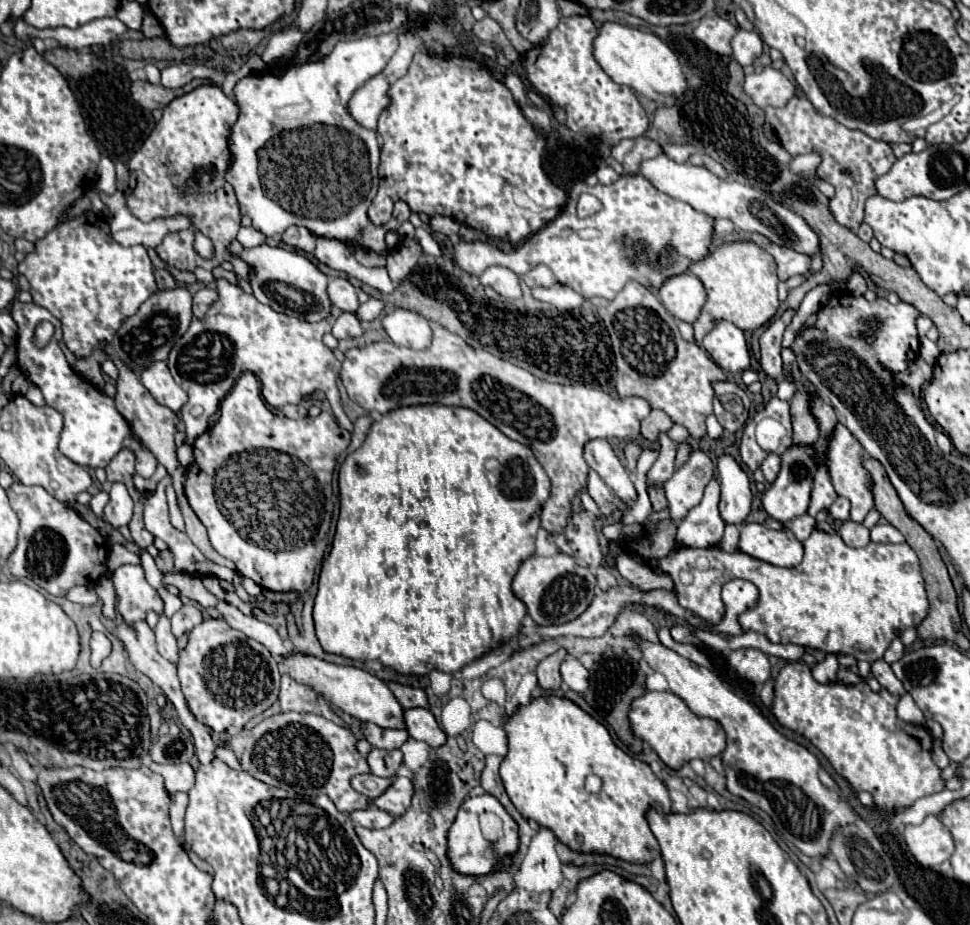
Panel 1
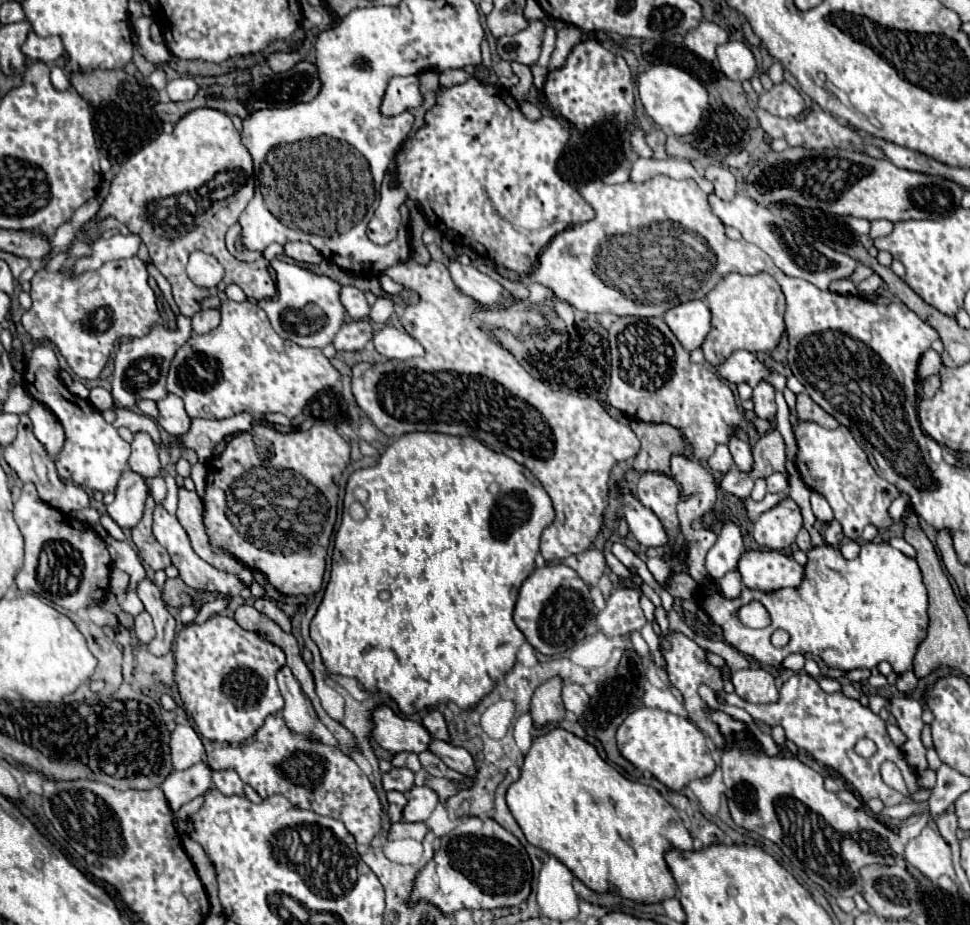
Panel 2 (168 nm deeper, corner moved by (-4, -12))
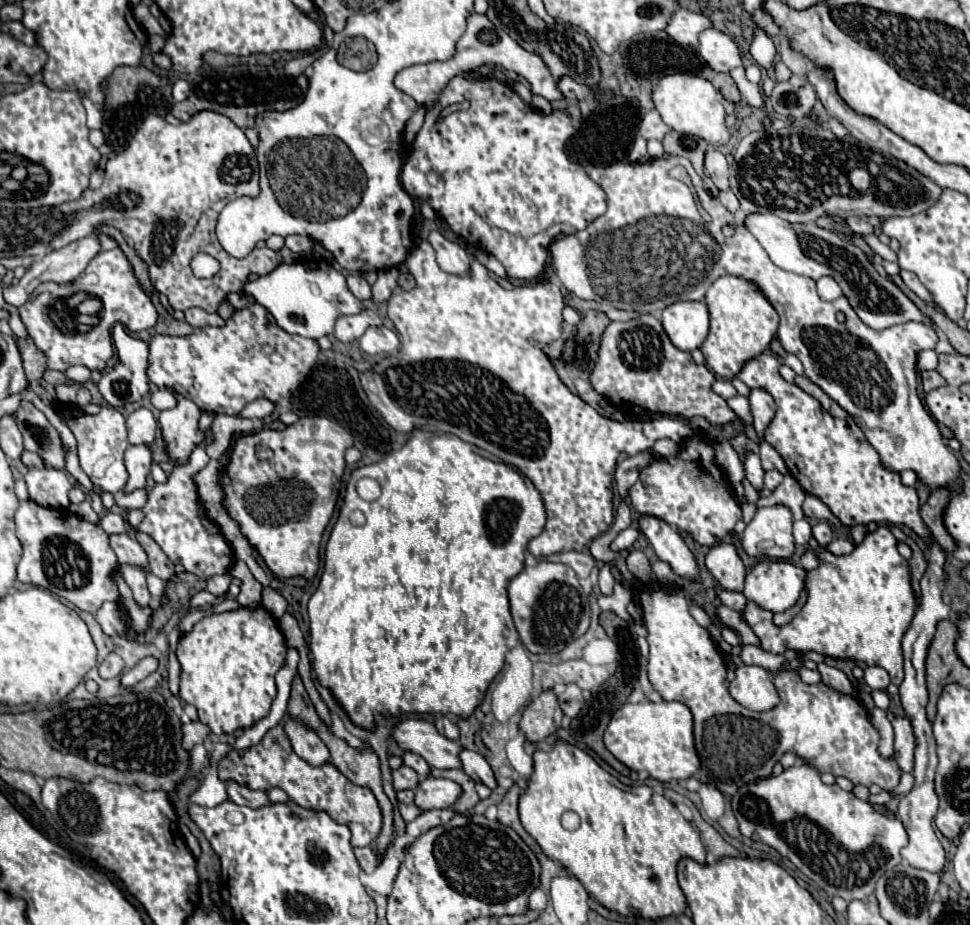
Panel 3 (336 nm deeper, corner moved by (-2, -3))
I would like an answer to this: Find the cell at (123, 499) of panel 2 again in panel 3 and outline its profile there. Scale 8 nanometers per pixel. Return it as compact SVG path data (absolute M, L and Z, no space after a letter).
M147 444L129 446L125 450L125 468L129 472L125 492L133 492L133 490L145 486L151 464L153 464L153 456L151 456L151 448Z

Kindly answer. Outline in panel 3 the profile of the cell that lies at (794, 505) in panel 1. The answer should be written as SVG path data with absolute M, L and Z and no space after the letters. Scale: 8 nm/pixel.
M785 506L757 508L741 536L743 550L749 556L767 556L775 560L791 558L795 550L791 524L793 516Z

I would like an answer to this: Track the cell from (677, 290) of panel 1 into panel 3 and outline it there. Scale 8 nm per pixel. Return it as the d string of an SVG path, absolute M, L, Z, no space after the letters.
M675 302L663 310L661 324L673 346L691 352L707 338L709 312L703 302Z

